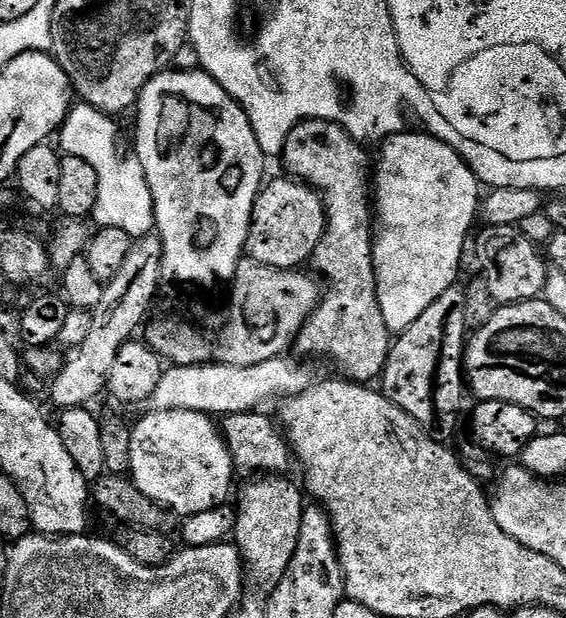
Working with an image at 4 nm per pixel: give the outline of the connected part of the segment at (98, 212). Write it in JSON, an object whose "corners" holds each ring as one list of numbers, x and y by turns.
{"corners":[[91,105,72,106,59,130,60,150,66,156,92,164,97,173,98,203,91,217,98,228,125,231,133,239,150,236,155,225,152,192,138,157,119,155,119,133,114,121,110,114,97,111]]}

